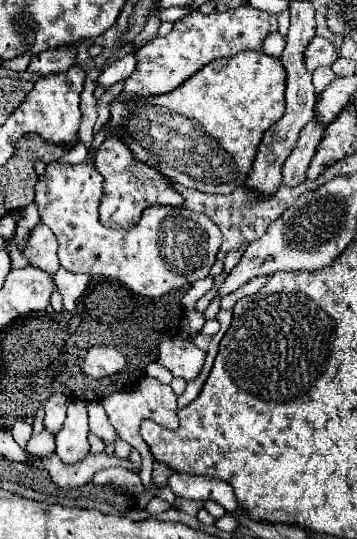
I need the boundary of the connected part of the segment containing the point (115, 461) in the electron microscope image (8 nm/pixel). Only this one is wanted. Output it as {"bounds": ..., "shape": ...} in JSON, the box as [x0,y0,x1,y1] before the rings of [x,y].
{"bounds":[41,454,125,488],"shape":[[[51,454],[41,458],[43,460],[43,468],[49,472],[51,480],[61,486],[61,488],[73,488],[73,486],[85,486],[87,482],[91,482],[93,474],[101,468],[120,467],[125,464],[121,458],[117,458],[115,454],[89,454],[85,460],[81,460],[75,466],[69,464],[61,464],[61,460]]]}

